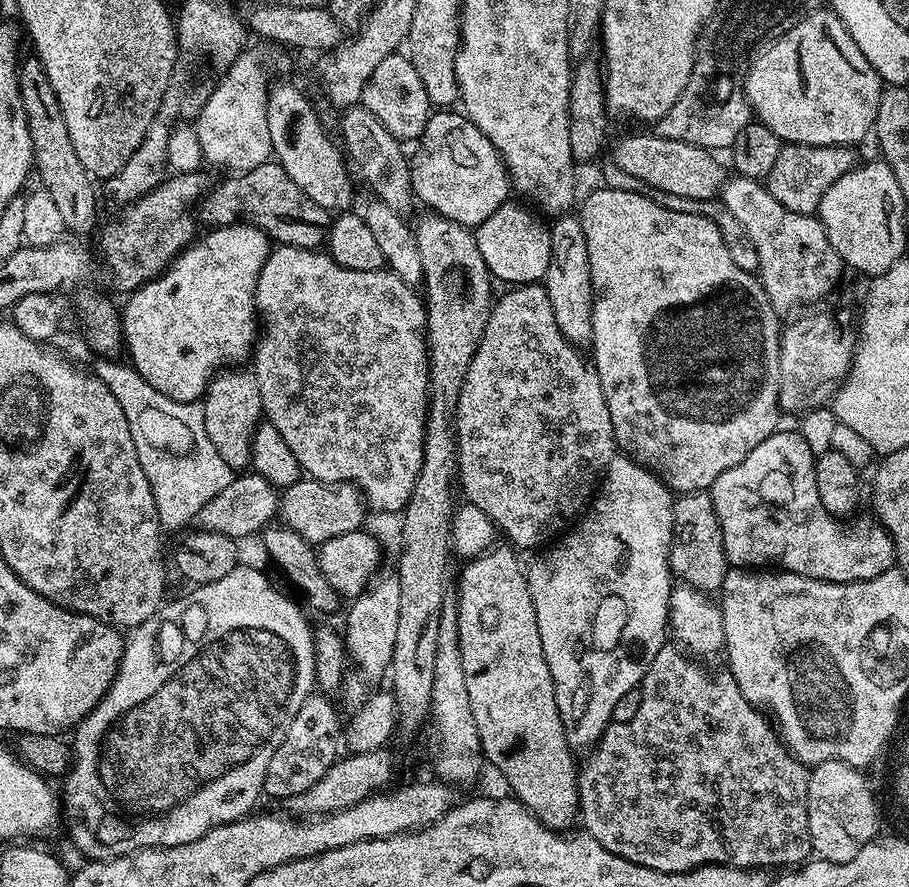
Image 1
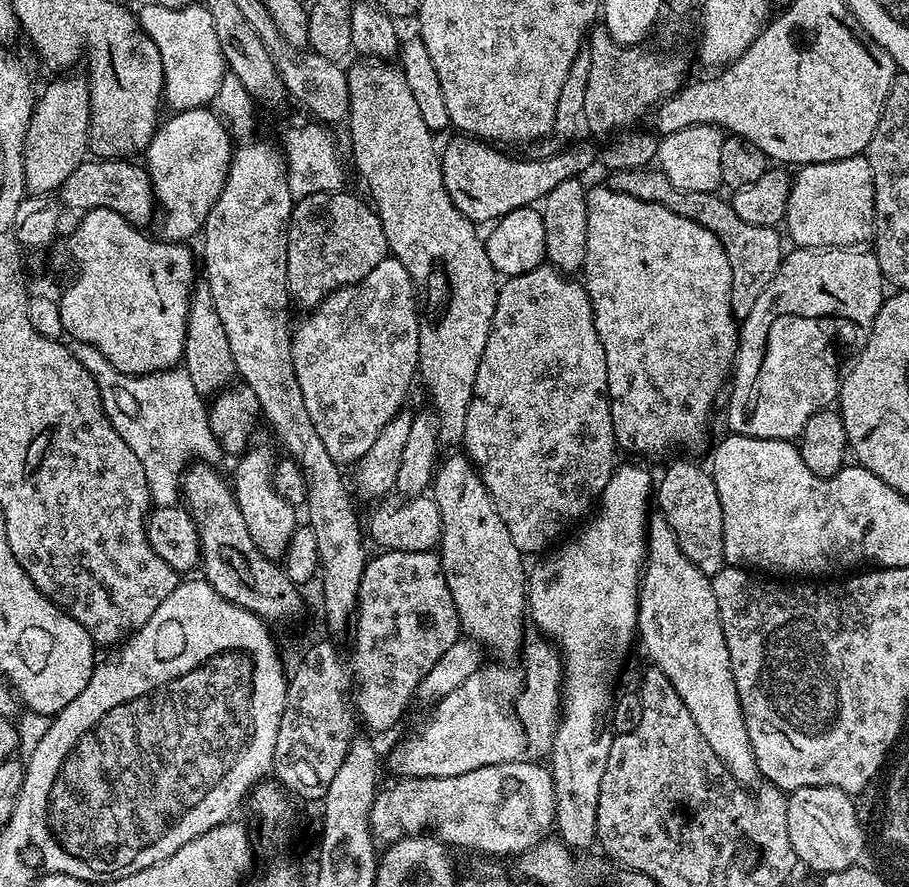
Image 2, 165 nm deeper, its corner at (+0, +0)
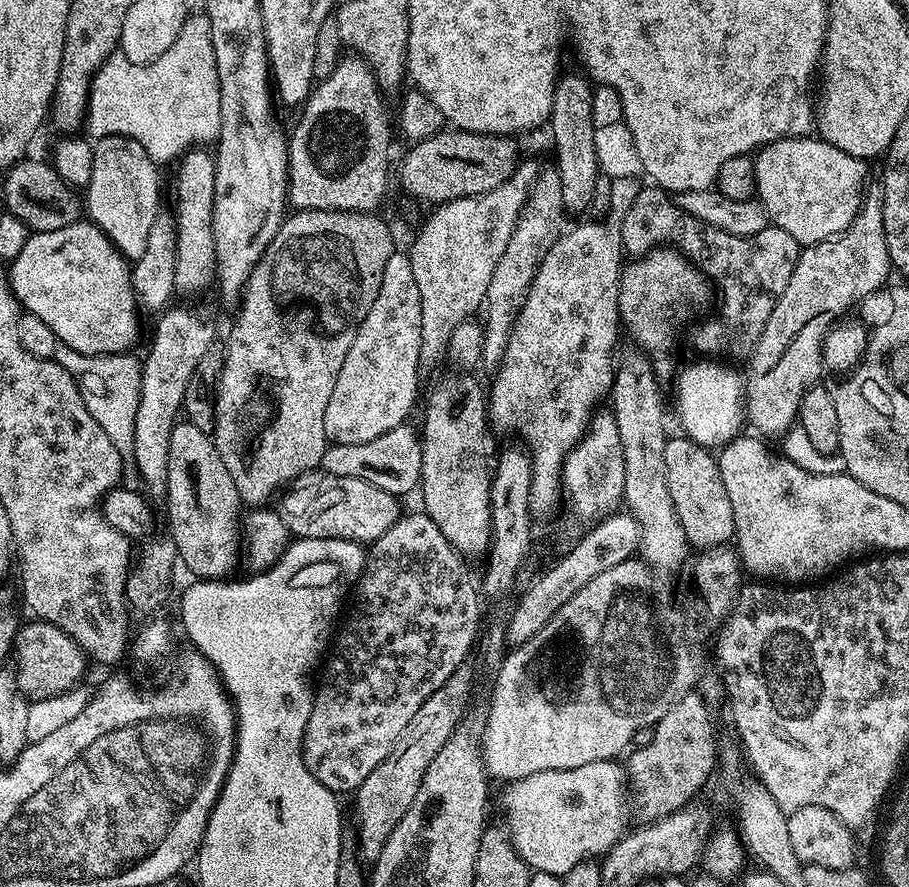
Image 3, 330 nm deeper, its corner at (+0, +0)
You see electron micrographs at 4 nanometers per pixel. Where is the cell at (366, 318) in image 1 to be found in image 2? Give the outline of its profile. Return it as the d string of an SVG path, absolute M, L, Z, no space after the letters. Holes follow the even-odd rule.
M389 258L378 262L366 278L362 278L357 284L347 284L337 292L332 292L324 298L321 304L307 313L308 316L300 325L295 325L292 333L292 361L294 362L294 374L298 378L298 386L302 386L302 402L306 402L306 410L310 414L310 422L314 422L314 430L318 430L318 438L322 438L330 458L334 458L341 466L355 465L374 446L374 438L382 434L382 428L405 407L404 399L412 388L412 380L417 379L420 366L420 313L418 311L418 293L412 285L410 274L402 262Z

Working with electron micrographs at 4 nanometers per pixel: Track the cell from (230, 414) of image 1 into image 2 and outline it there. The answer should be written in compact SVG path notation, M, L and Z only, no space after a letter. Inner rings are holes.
M200 280L192 287L191 300L188 303L187 330L184 339L184 358L182 361L194 388L202 396L212 396L229 385L235 377L236 367L230 353L230 342L226 330L219 321L218 310L214 307L213 294L207 281Z

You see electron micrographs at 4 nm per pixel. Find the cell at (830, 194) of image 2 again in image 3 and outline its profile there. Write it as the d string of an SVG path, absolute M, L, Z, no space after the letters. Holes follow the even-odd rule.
M789 136L783 140L774 140L765 143L754 156L756 196L760 205L766 210L769 221L775 227L786 230L786 234L790 234L790 238L794 238L801 246L831 240L833 236L839 236L841 232L846 231L858 214L860 204L864 200L866 181L869 179L869 165L863 159L852 157L821 138L812 139Z

